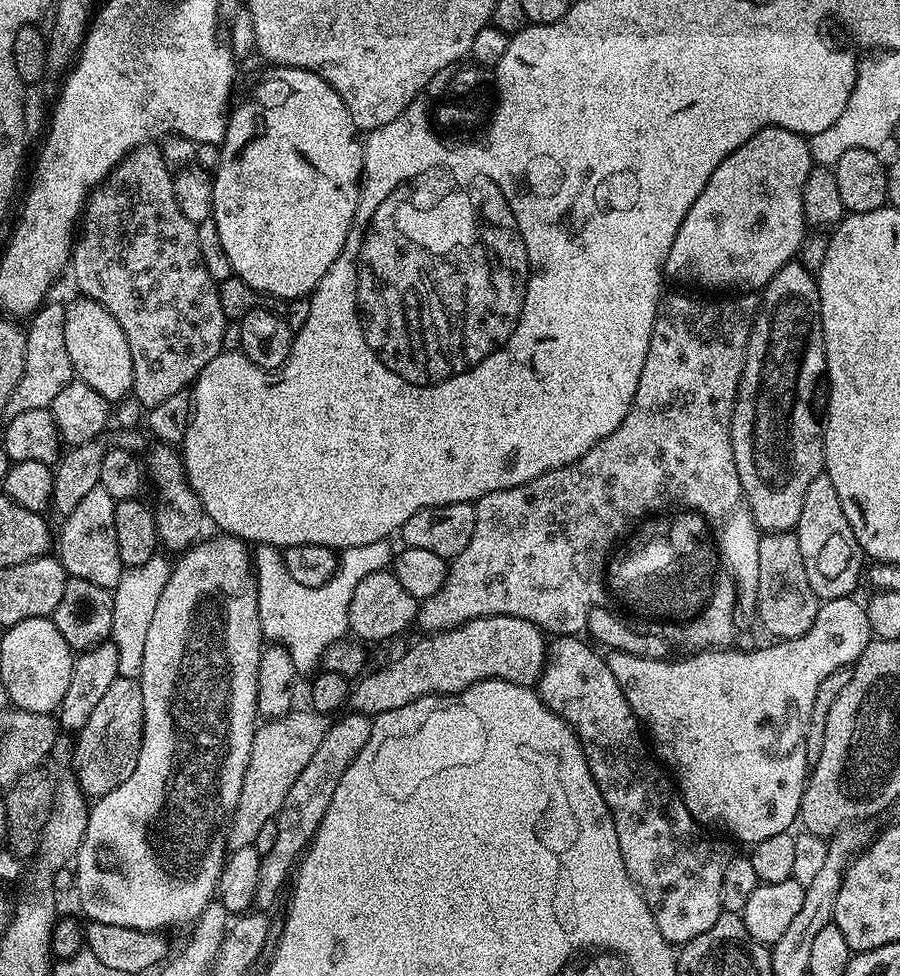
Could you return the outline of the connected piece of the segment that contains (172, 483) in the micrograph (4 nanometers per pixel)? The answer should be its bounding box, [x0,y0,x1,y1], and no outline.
[146,442,203,554]

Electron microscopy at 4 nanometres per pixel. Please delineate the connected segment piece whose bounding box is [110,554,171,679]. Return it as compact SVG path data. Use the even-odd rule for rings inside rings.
M157 554L142 566L127 568L113 588L114 619L111 623L110 640L118 650L118 668L120 675L139 679L142 670L143 651L146 648L147 631L154 618L155 607L162 596L166 582L169 581L171 563Z

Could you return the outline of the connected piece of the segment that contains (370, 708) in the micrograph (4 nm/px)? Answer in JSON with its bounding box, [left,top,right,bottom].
[350,616,550,718]

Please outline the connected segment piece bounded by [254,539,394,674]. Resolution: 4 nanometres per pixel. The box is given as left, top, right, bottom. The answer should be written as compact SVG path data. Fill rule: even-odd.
M387 539L343 549L338 556L336 573L322 582L322 586L301 586L294 582L294 578L286 574L281 549L272 544L255 545L254 571L260 630L265 641L279 642L288 651L297 673L311 673L321 663L325 650L349 635L348 599L354 594L354 586L358 586L366 574L381 571L393 563L392 543L391 539Z

